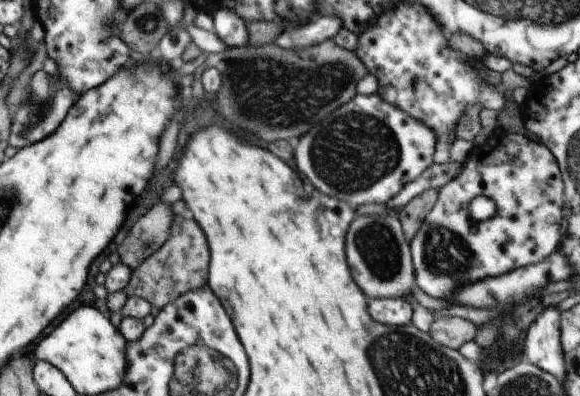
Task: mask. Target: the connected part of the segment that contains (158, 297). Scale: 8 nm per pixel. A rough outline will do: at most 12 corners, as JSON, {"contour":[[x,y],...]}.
{"contour":[[188,215],[124,292],[164,308],[207,285],[208,242]]}

